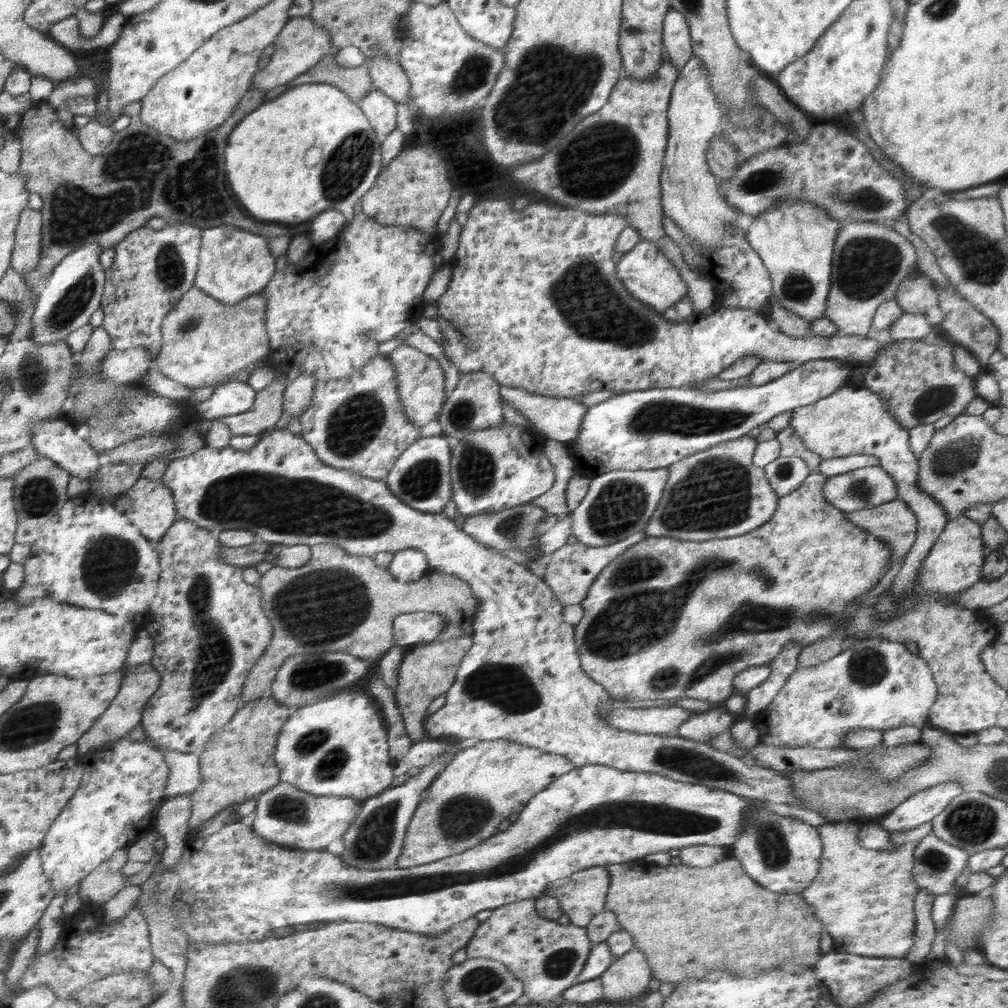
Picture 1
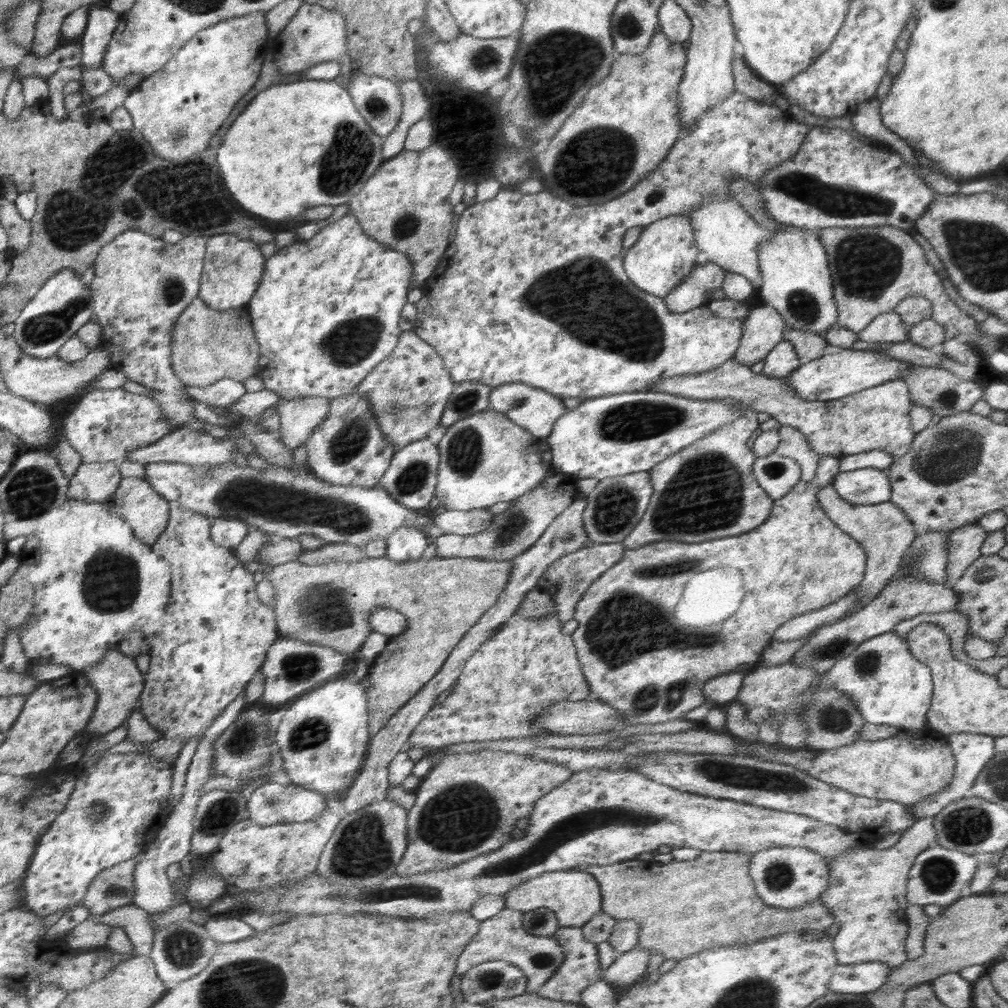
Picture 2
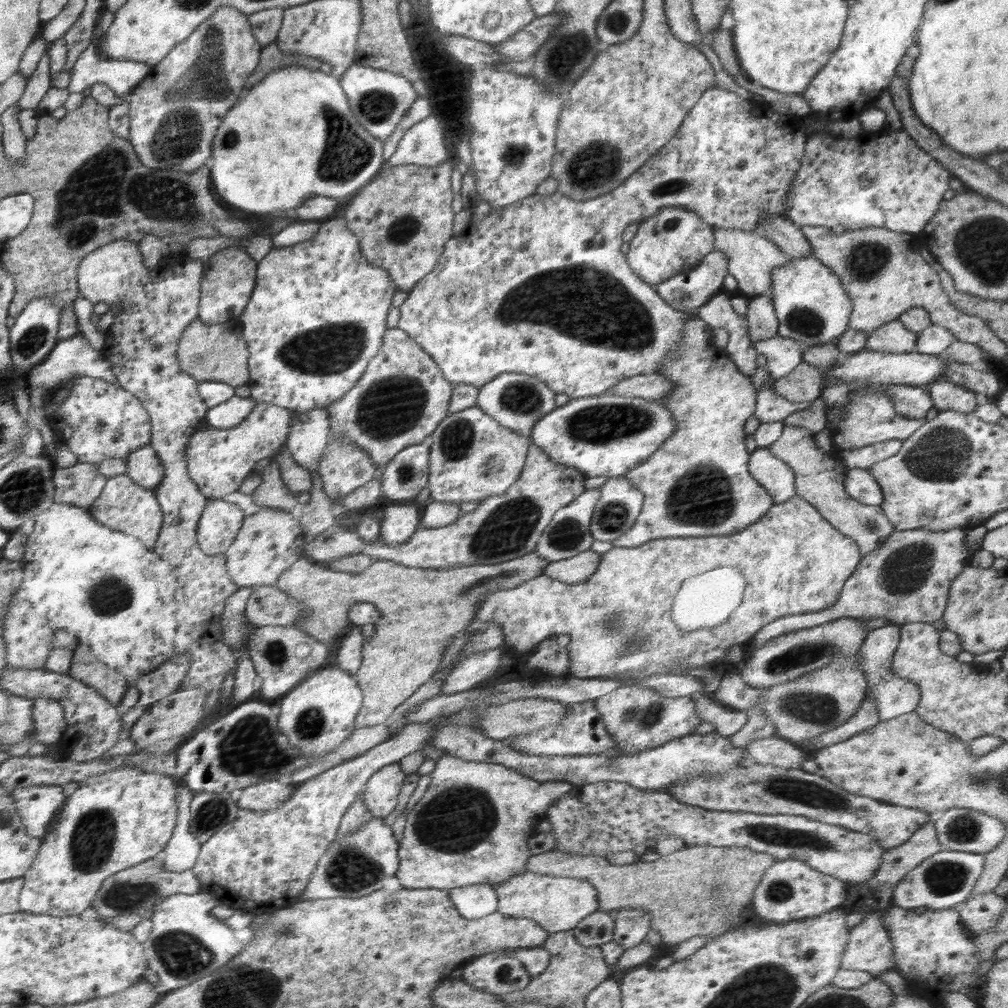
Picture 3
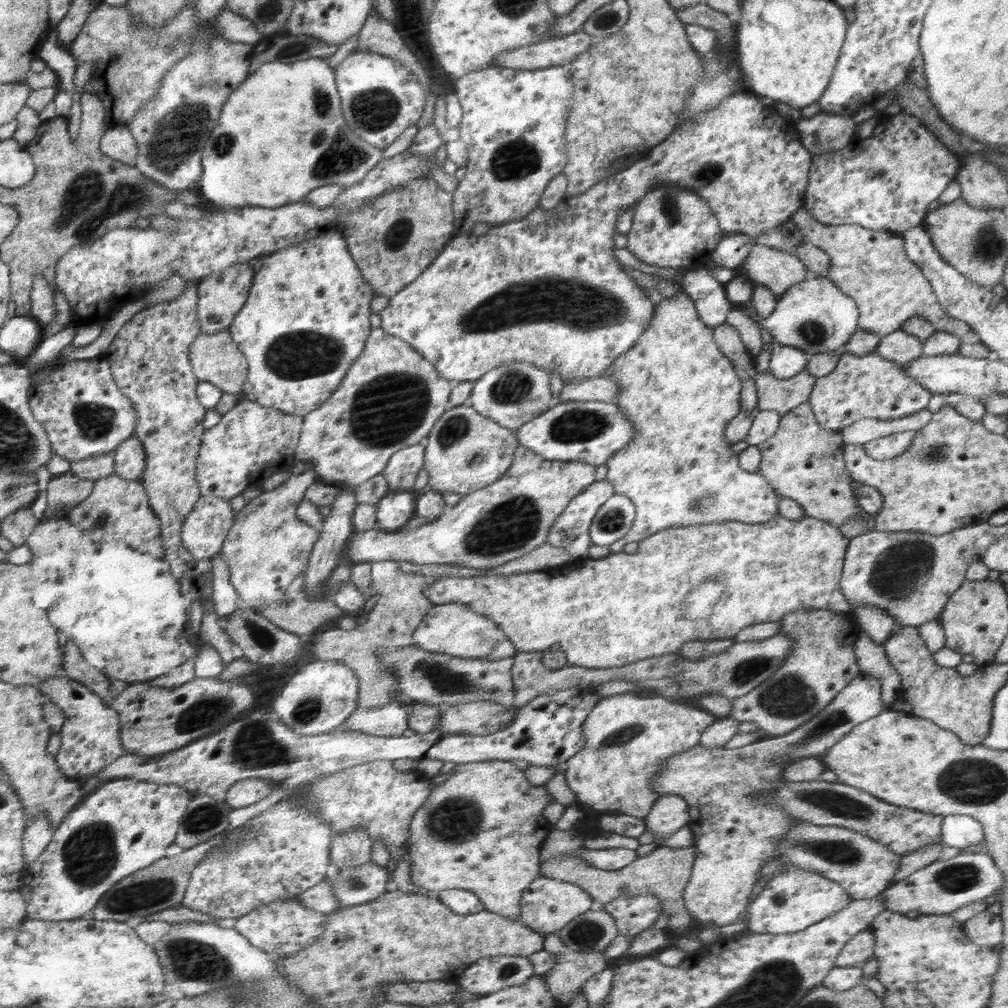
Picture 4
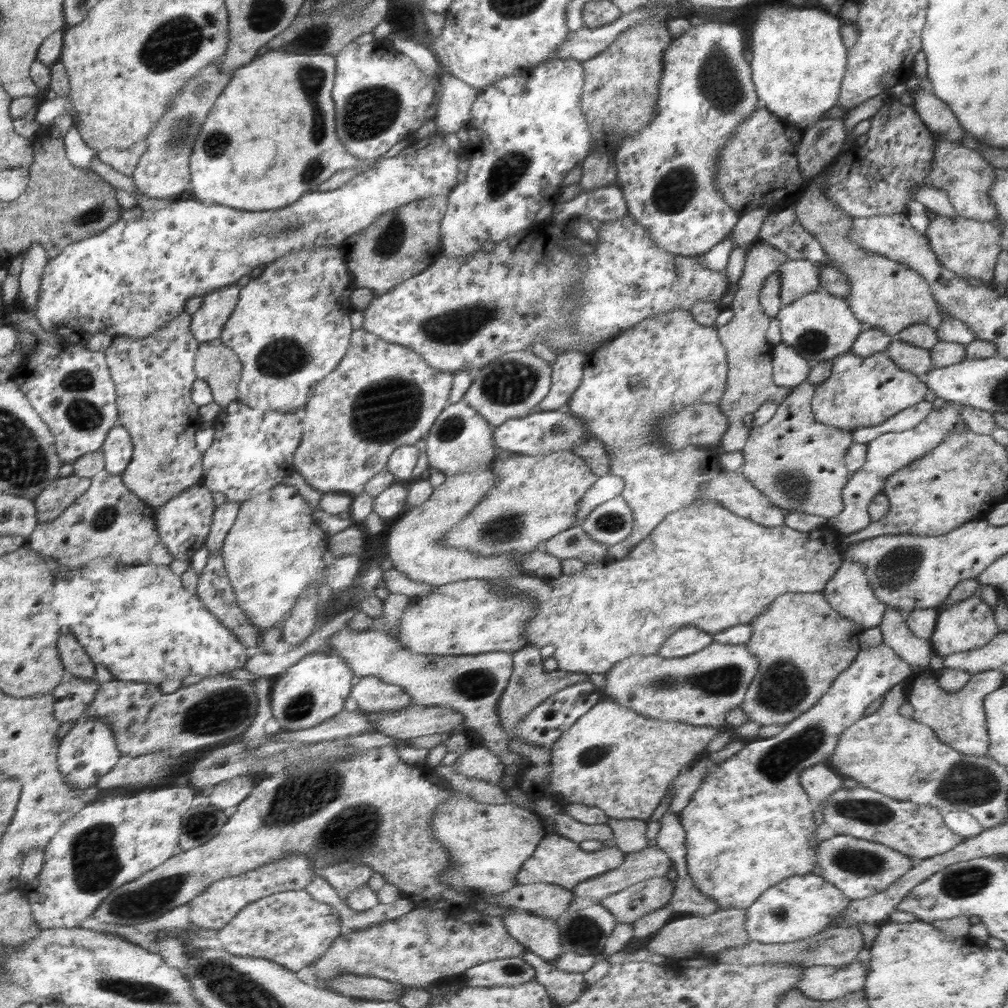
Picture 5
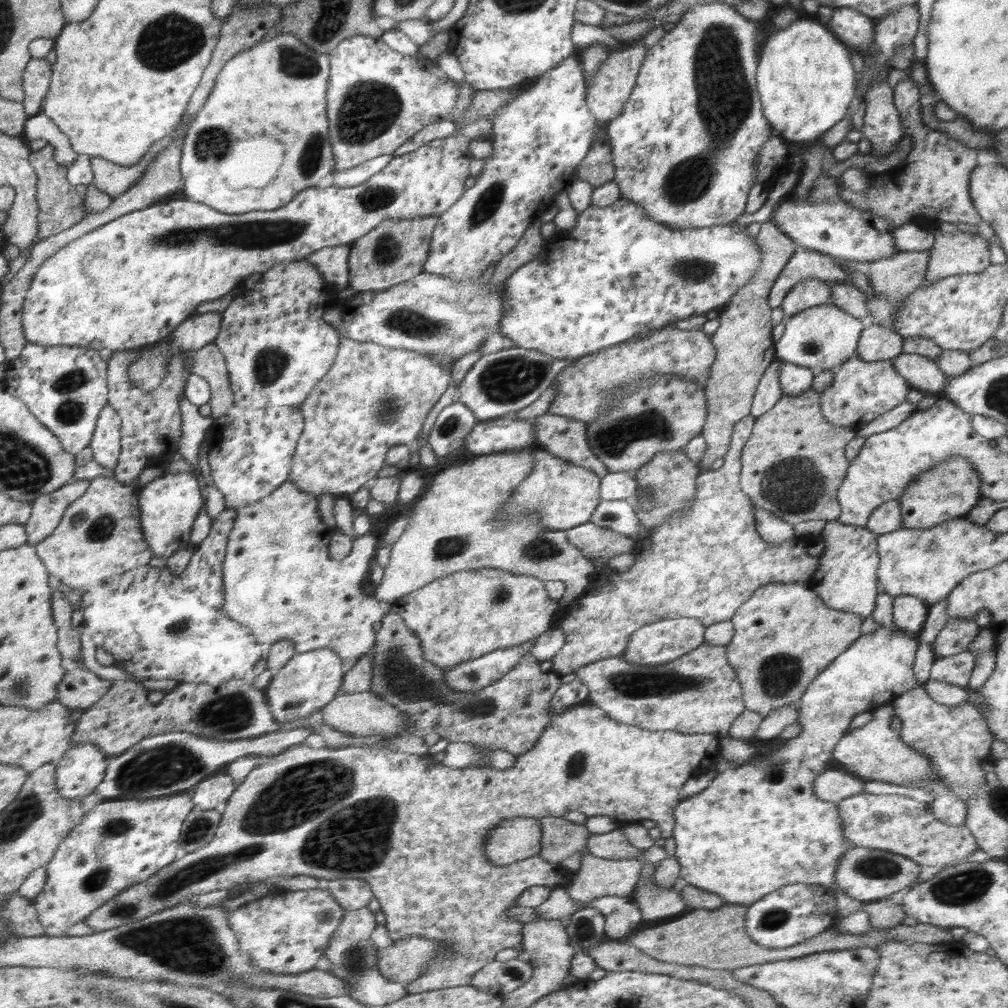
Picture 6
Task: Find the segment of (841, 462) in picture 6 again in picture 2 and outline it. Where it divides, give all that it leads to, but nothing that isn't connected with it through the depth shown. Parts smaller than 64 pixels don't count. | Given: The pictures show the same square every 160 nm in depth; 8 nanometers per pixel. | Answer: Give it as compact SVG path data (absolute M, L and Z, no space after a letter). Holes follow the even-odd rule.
M781 426L778 434L779 444L774 453L792 458L801 468L801 480L812 481L817 471L819 456L812 451L806 437L792 426ZM824 486L818 492L817 501L826 513L826 516L834 522L842 532L849 534L854 540L857 540L864 546L866 551L867 562L865 573L859 584L857 603L849 610L844 617L850 616L864 608L874 597L876 597L886 586L888 580L900 567L902 558L906 550L910 548L911 542L917 535L915 526L911 520L903 513L901 508L892 504L889 500L875 505L857 505L843 501L838 497L836 490L830 486Z

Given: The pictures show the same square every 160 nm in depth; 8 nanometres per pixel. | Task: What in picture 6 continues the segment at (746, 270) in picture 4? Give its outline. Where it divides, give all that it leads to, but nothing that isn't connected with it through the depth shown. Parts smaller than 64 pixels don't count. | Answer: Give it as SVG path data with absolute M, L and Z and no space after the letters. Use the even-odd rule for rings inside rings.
M807 278L799 282L784 297L780 308L784 318L790 318L798 314L800 310L806 310L811 306L827 304L829 302L830 283L819 278Z

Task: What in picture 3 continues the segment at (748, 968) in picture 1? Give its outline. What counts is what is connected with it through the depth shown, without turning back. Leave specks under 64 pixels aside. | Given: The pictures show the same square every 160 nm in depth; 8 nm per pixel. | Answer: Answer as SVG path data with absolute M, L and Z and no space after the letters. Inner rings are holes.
M686 845L675 853L661 856L652 862L640 861L620 866L599 856L578 856L557 849L532 856L525 868L533 873L577 878L592 883L597 889L601 911L614 913L618 910L645 910L650 913L652 929L660 934L661 942L678 946L692 936L708 936L712 940L714 936L722 936L728 931L768 925L754 913L754 891L766 870L776 861L777 858L771 854L737 846Z

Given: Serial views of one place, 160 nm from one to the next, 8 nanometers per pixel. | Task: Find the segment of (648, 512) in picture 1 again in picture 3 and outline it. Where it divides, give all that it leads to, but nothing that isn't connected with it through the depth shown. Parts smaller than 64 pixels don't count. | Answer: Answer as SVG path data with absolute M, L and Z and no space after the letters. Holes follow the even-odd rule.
M610 477L599 488L600 498L591 516L593 540L613 542L624 536L637 521L644 495L624 477Z

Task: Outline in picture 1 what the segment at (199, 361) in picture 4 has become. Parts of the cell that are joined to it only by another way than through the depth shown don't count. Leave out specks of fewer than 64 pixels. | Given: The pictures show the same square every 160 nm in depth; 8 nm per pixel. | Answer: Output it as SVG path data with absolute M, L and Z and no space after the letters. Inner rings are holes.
M193 287L172 309L170 318L166 318L166 326L161 326L162 334L166 334L166 346L161 346L154 367L172 381L190 388L215 386L229 380L269 353L265 310L265 294L253 294L230 305Z

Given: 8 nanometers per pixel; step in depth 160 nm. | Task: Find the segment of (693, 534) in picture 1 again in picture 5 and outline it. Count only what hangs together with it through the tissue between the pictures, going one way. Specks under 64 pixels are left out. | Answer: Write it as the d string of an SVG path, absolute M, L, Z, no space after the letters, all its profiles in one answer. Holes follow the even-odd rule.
M679 308L678 310L671 310L664 314L657 314L652 318L646 318L644 321L640 321L637 325L625 330L623 334L620 334L618 337L615 337L612 341L608 342L608 344L602 345L600 349L596 350L596 352L585 355L585 357L586 360L584 361L583 375L580 384L573 392L571 399L567 402L567 406L564 406L564 409L569 410L572 415L578 416L578 419L584 420L586 427L590 428L592 435L594 435L598 442L600 442L600 444L605 448L607 456L609 457L609 473L612 474L612 476L622 478L624 489L620 494L627 500L627 503L631 506L633 512L633 529L631 535L622 540L622 542L610 546L607 560L613 561L627 558L636 546L644 541L645 538L661 524L666 516L688 506L694 501L714 501L715 503L722 505L725 509L730 510L730 512L733 512L742 518L747 518L756 524L761 524L762 526L785 525L786 513L784 510L774 506L766 496L762 495L762 492L754 489L754 486L746 481L746 474L742 474L739 470L723 470L719 465L720 455L707 450L707 447L710 446L688 445L680 451L672 451L672 449L666 445L666 440L662 438L662 419L669 417L670 414L674 416L674 414L678 414L680 409L693 405L694 403L708 403L718 406L721 401L721 396L724 392L727 379L728 363L726 349L718 338L716 326L702 326L693 319L690 310L682 310Z

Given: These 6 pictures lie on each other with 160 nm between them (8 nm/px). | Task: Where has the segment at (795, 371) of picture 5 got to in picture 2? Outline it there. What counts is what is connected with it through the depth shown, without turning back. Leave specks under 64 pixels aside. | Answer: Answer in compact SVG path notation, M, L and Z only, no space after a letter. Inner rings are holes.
M786 340L774 346L763 360L761 372L772 378L788 377L801 365L793 344Z

